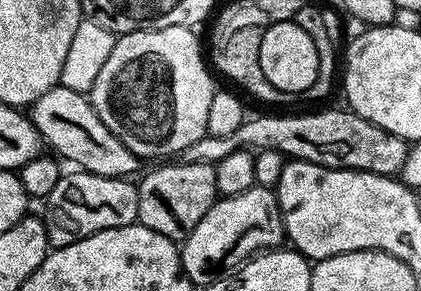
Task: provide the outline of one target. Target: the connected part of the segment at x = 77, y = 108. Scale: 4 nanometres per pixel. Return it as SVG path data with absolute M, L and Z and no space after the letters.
M56 84L42 98L38 98L30 106L32 125L38 130L41 141L53 148L51 151L57 157L66 159L72 166L79 166L90 174L98 174L106 178L132 178L141 171L141 157L134 154L134 150L127 148L98 118L91 99L78 90L70 90L64 84Z

